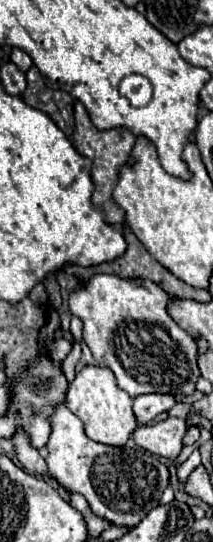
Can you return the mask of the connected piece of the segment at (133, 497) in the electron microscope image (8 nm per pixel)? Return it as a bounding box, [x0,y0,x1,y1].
[47,403,169,525]

